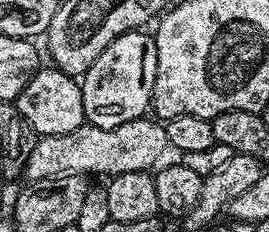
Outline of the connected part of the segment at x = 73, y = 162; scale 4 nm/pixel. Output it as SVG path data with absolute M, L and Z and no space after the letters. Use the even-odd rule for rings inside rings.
M155 117L125 121L125 125L117 125L113 129L84 125L73 129L73 133L36 138L33 153L29 153L29 161L23 167L22 178L27 183L36 183L62 175L110 177L134 171L151 171L166 151L169 151L167 129Z

